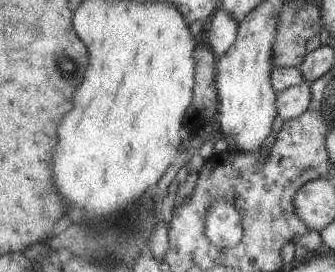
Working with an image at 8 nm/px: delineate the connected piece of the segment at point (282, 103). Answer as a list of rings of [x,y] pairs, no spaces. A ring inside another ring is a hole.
[[[307,81],[290,86],[276,93],[276,116],[283,121],[297,118],[305,112],[311,98],[310,83]]]

